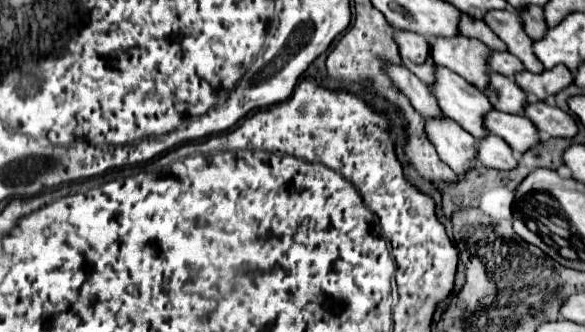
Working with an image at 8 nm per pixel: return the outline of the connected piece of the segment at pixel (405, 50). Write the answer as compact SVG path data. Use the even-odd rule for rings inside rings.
M395 31L395 41L399 45L399 53L405 67L409 67L417 77L425 77L431 73L431 83L433 83L433 69L423 67L431 55L429 41L409 31Z

